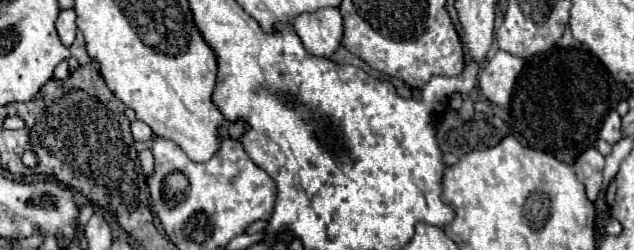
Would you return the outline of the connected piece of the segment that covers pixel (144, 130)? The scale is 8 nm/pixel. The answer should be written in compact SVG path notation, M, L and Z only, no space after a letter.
M134 121L132 123L132 135L136 141L148 141L152 137L152 129L144 121Z

